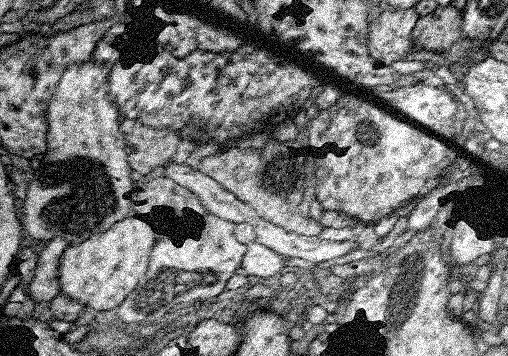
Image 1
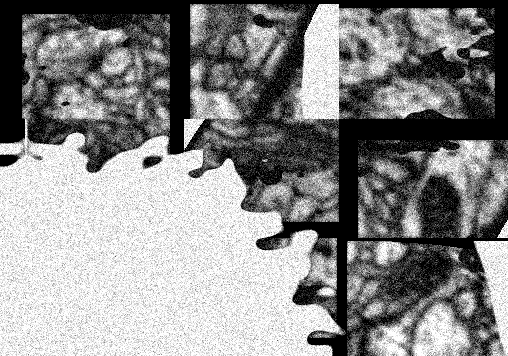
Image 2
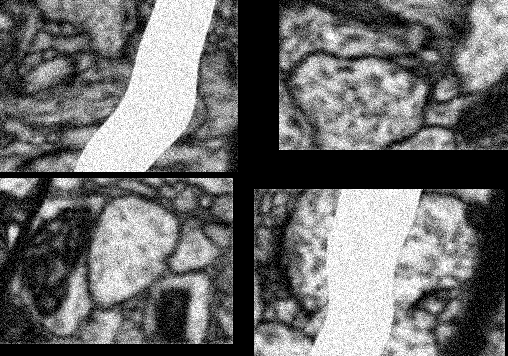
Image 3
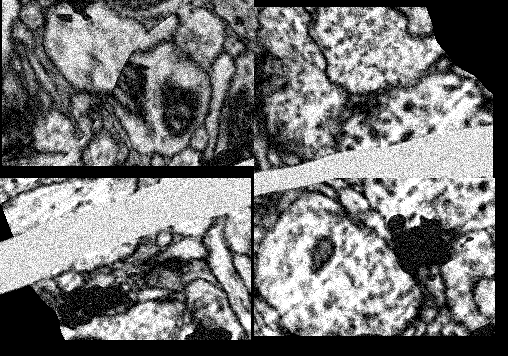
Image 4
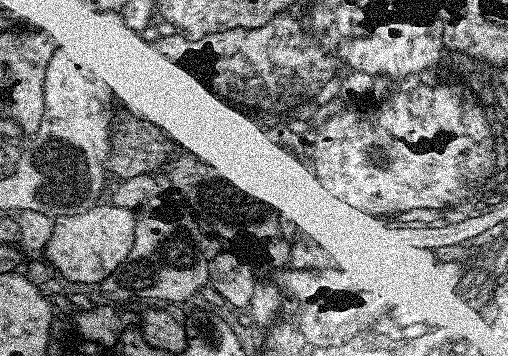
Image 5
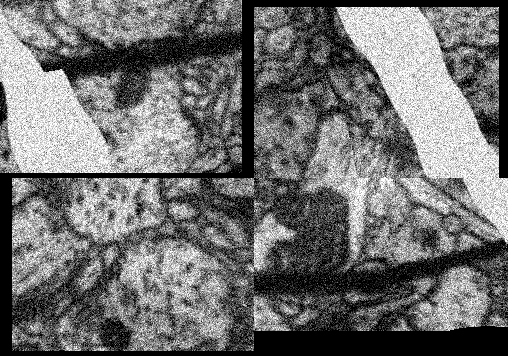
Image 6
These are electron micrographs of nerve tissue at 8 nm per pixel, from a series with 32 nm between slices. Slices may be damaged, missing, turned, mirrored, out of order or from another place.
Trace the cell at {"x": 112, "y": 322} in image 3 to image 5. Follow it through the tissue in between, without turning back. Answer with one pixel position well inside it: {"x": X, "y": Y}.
{"x": 140, "y": 195}

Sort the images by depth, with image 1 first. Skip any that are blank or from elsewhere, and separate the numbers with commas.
1, 6, 4, 5, 2, 3

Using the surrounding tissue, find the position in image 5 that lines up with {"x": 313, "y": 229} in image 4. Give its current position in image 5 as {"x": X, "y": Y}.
{"x": 349, "y": 151}

